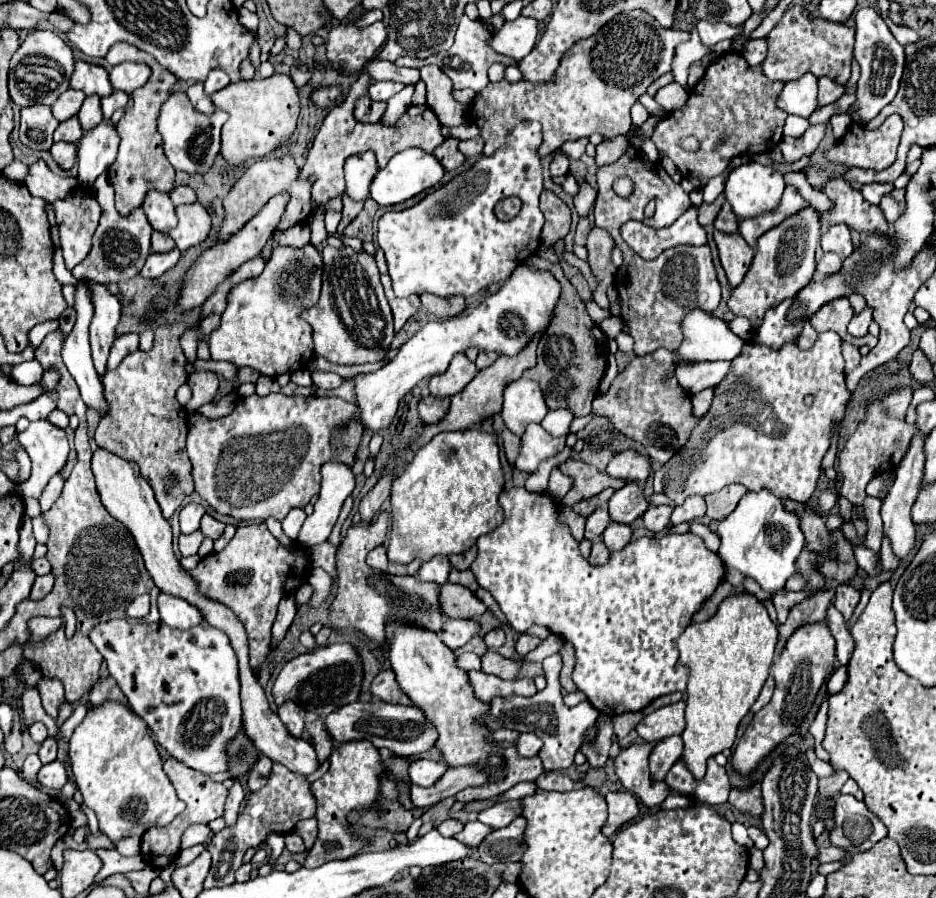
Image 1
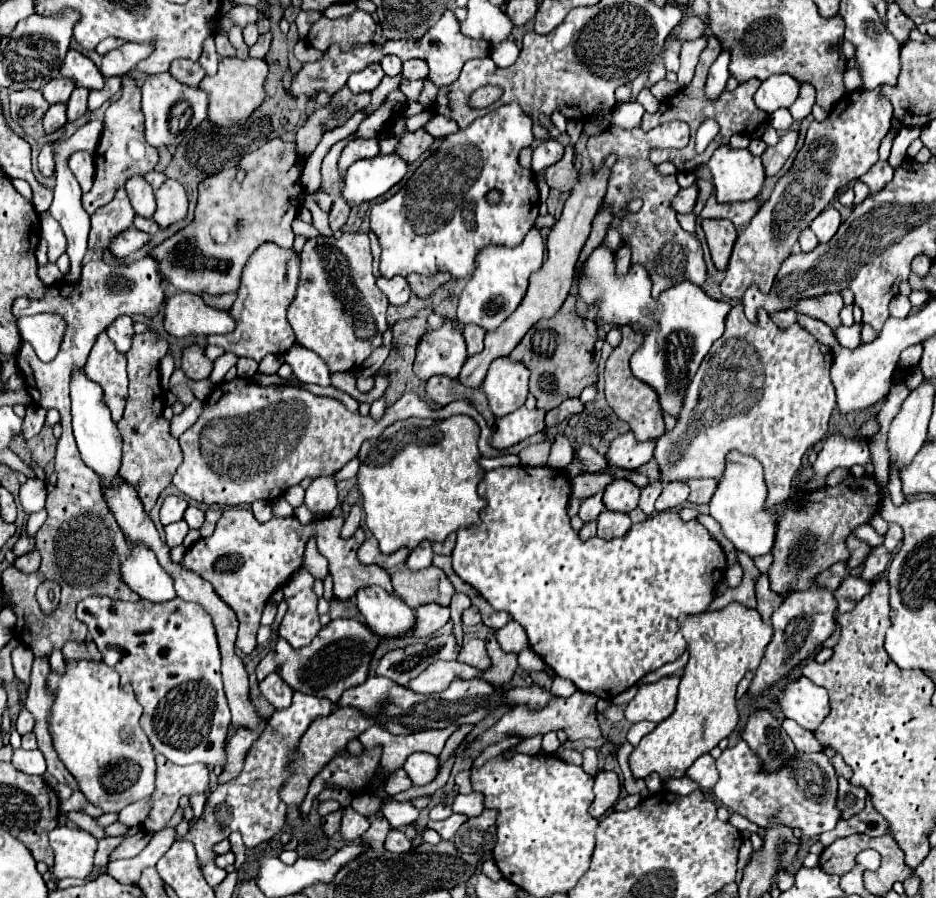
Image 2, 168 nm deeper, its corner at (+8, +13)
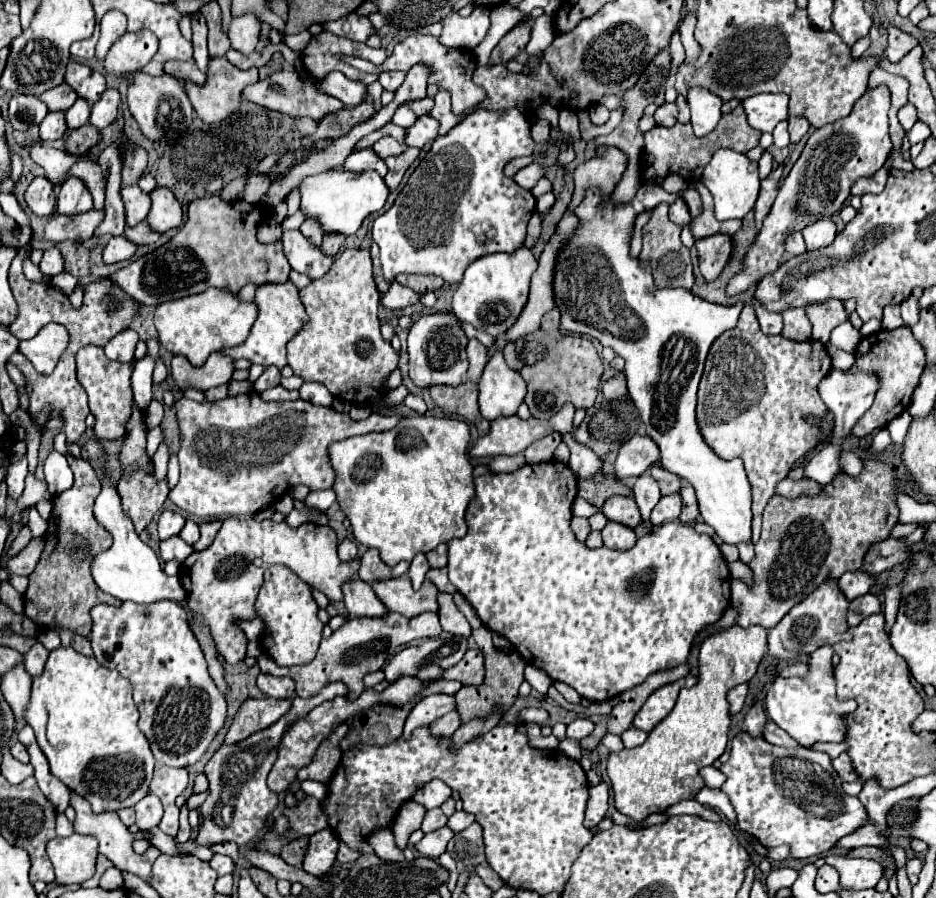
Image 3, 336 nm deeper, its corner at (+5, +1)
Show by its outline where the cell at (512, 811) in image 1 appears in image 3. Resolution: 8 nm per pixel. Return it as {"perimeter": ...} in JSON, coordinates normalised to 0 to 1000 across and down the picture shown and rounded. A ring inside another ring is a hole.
{"perimeter":[[[493,902],[493,904],[486,904],[486,906],[480,911],[478,920],[480,920],[484,927],[493,927],[493,924],[497,924],[497,920],[503,920],[505,915],[507,915],[507,909],[501,906],[501,904],[497,904],[497,902]]]}

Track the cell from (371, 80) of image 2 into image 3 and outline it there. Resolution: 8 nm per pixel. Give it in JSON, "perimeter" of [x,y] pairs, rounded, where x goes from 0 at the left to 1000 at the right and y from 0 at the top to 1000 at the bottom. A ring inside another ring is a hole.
{"perimeter":[[[354,80],[343,89],[341,96],[345,102],[362,109],[371,120],[377,120],[386,114],[392,111],[392,94],[388,91],[375,91],[375,87],[371,87],[369,82],[362,80]]]}

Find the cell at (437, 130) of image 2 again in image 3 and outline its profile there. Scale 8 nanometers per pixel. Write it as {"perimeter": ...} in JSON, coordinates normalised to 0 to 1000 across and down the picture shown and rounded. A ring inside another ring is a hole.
{"perimeter":[[[450,129],[443,136],[443,140],[435,143],[433,160],[452,165],[454,160],[460,160],[467,151],[469,151],[469,136],[465,136],[465,131],[460,131],[460,129]]]}

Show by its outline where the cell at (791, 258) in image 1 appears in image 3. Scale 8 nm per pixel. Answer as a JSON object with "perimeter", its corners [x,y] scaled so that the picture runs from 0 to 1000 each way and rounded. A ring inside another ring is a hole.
{"perimeter":[[[941,94],[935,100],[926,100],[913,114],[909,127],[903,134],[894,134],[892,138],[873,143],[864,151],[858,171],[845,187],[843,196],[837,200],[828,227],[815,245],[809,265],[798,276],[798,283],[794,287],[794,301],[787,303],[777,316],[775,325],[779,332],[800,323],[804,316],[813,314],[815,307],[826,305],[834,296],[841,261],[858,256],[860,252],[896,236],[909,218],[909,207],[918,198],[931,198],[946,183],[948,171],[954,165],[950,154],[950,120],[952,102],[948,100],[948,96]]]}

